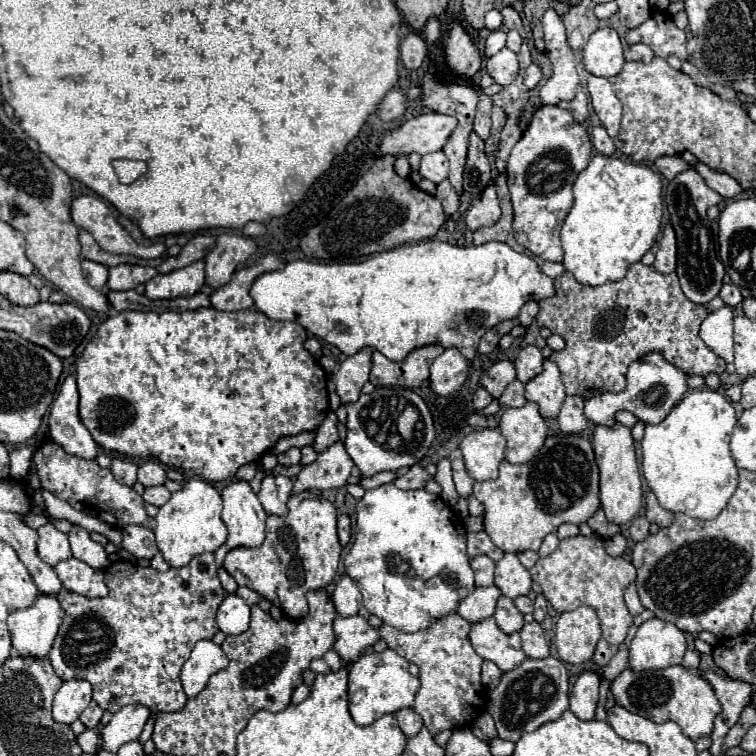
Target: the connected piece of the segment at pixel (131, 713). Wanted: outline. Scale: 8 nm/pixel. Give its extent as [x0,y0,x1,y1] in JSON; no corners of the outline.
[100,704,150,752]

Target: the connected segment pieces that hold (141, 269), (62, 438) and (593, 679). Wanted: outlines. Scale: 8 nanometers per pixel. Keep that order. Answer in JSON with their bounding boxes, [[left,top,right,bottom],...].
[[108,264,158,292],[48,376,98,460],[570,672,600,720]]

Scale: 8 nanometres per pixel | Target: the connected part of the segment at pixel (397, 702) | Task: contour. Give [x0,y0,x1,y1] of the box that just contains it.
[348,648,420,726]

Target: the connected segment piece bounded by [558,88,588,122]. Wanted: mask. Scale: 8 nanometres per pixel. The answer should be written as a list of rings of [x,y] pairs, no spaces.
[[[578,88],[574,100],[570,100],[570,102],[560,102],[558,106],[560,106],[560,108],[566,108],[568,112],[572,112],[572,116],[574,116],[576,122],[584,122],[584,120],[588,118],[588,98],[586,98],[586,94],[584,94],[582,88]]]

